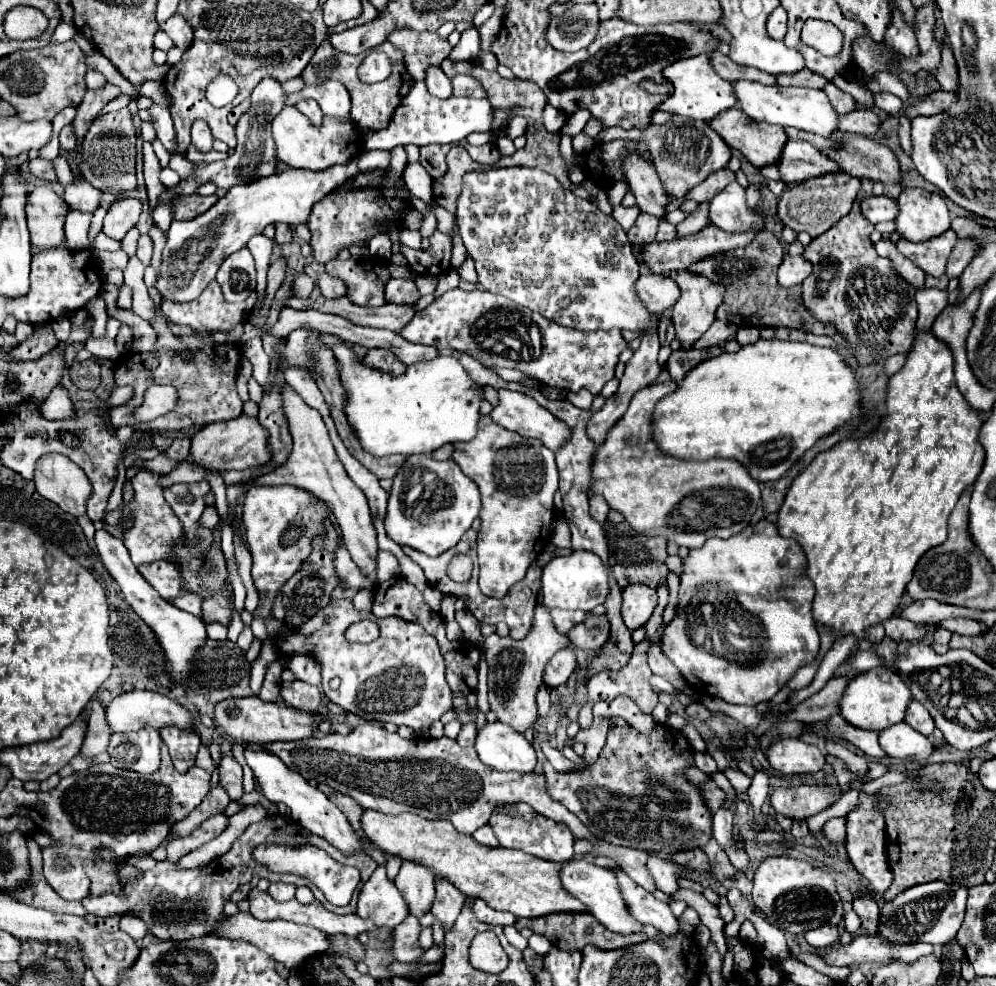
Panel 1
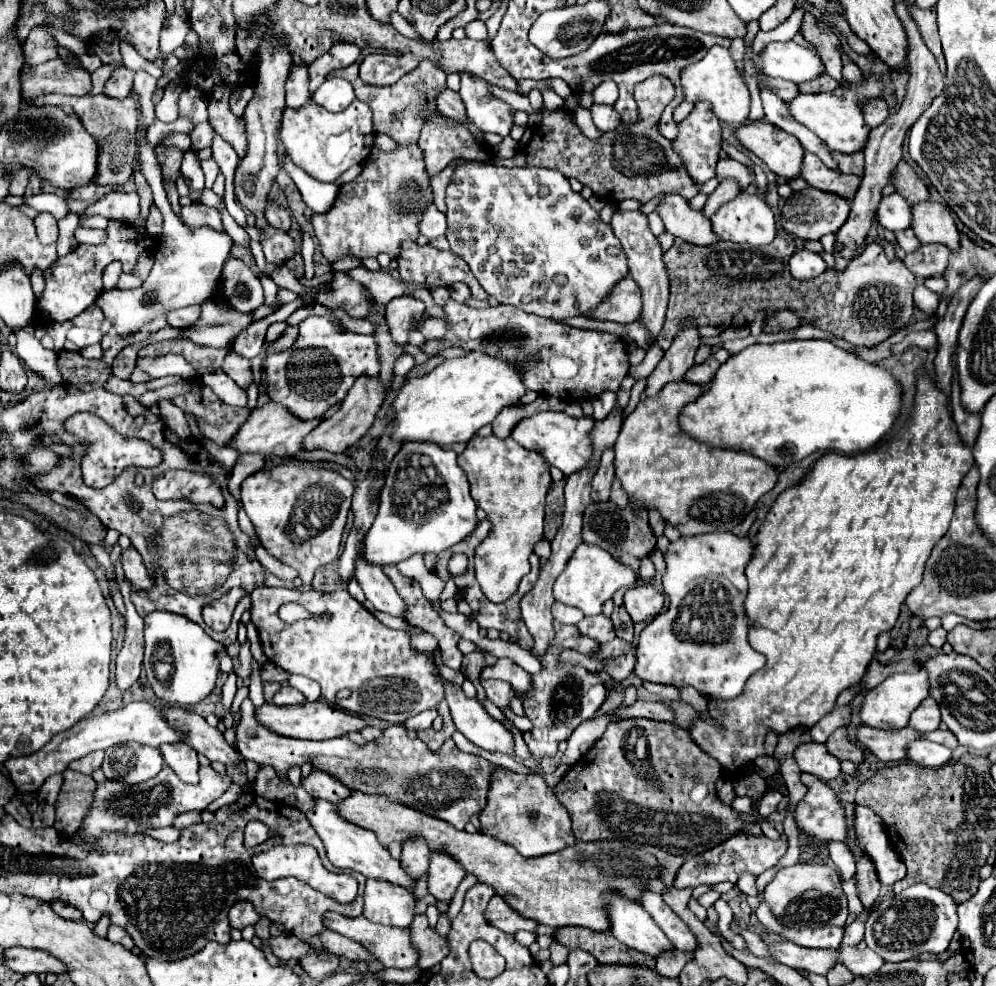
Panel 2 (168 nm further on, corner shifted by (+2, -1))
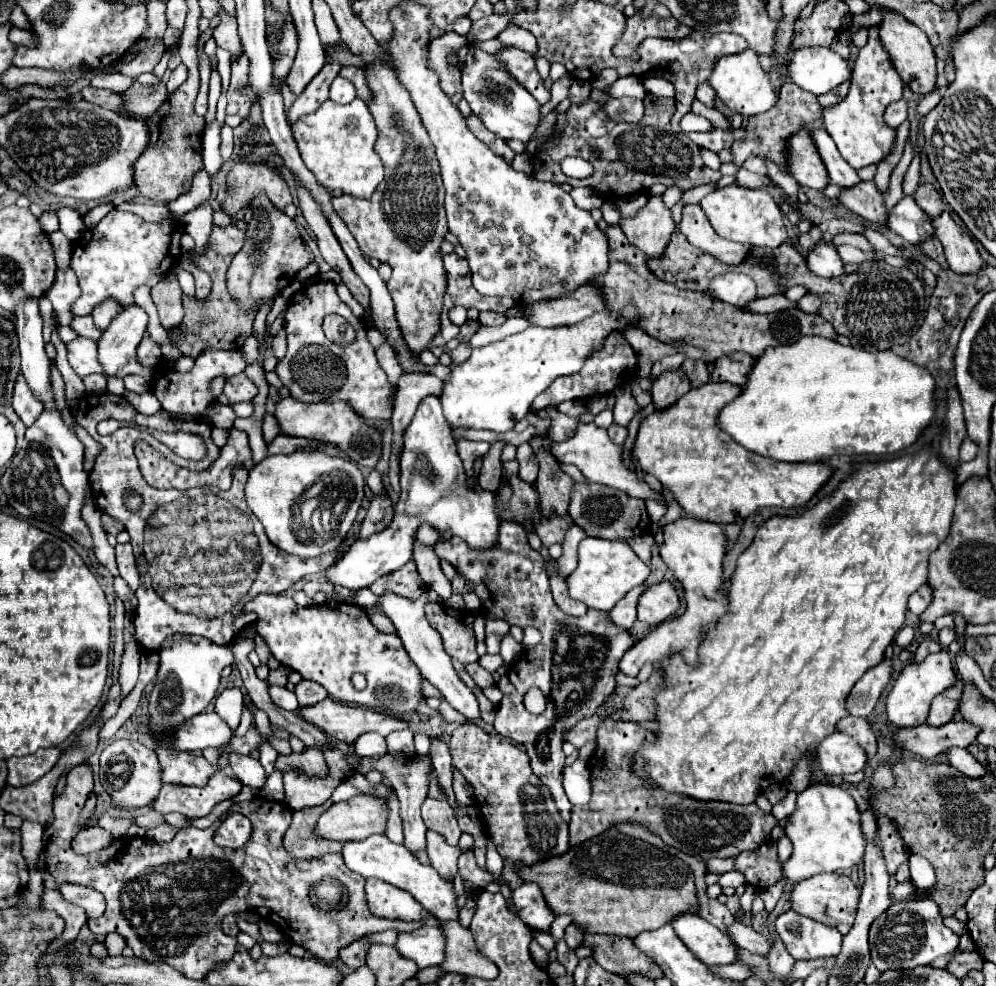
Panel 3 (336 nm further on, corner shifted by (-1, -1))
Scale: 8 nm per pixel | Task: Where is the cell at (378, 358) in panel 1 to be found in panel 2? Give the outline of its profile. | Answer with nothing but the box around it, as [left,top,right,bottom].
[305,374,387,454]

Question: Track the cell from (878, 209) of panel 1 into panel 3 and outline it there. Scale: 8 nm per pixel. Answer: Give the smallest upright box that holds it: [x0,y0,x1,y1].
[888,198,934,246]

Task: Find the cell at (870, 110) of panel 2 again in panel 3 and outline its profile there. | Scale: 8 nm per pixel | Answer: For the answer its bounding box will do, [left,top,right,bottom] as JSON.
[884,100,908,128]

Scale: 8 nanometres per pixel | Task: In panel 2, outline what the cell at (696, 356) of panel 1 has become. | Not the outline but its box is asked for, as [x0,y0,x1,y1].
[683,348,729,386]

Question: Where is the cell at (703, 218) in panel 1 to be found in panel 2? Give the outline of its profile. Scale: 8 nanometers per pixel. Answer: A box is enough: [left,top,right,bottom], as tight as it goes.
[701,180,739,218]

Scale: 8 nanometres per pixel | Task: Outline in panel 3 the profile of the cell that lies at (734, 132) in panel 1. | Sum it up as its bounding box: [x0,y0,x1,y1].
[788,130,830,192]

